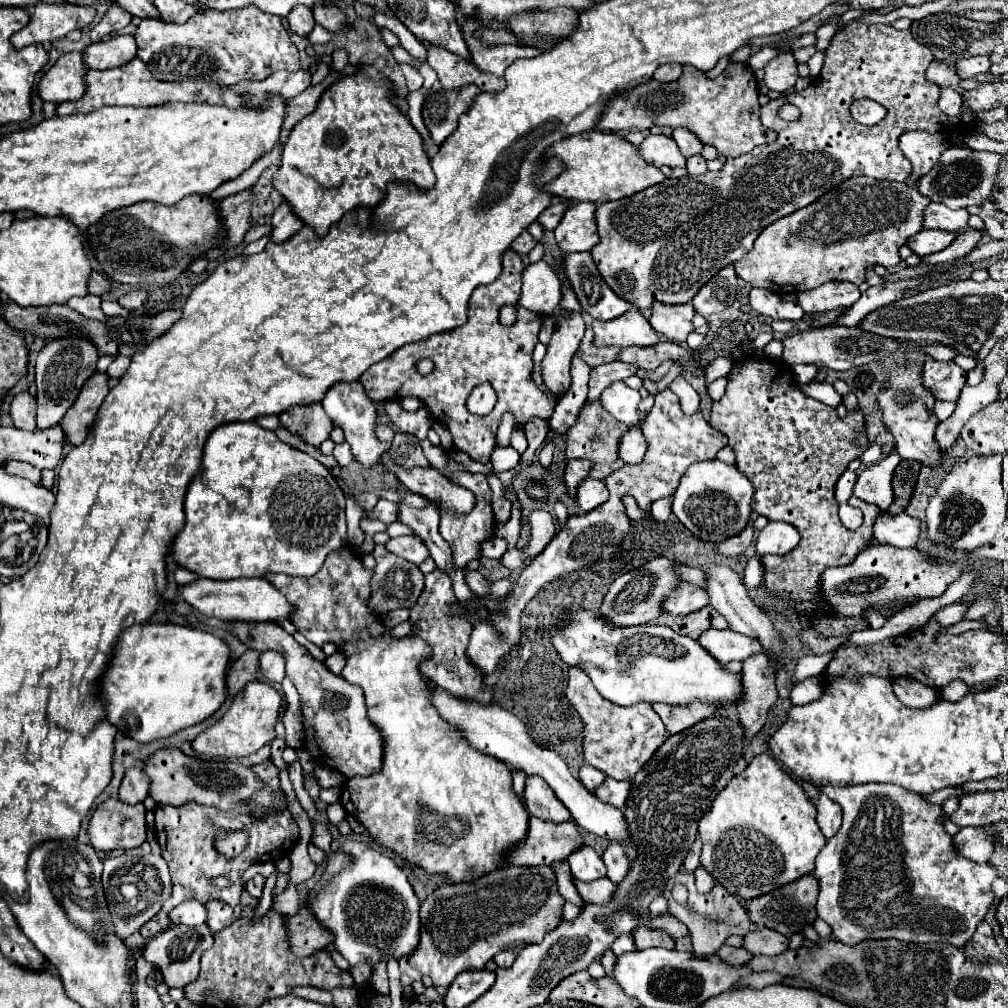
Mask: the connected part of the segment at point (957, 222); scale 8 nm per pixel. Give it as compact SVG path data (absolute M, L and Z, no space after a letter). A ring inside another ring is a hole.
M929 203L923 211L925 229L943 229L943 231L963 231L967 227L969 213L967 209L949 209L941 203Z

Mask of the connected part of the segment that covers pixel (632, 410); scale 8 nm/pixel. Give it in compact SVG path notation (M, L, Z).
M623 381L611 383L601 393L601 405L621 423L627 423L629 427L639 425L639 403L641 395L639 391L627 387Z

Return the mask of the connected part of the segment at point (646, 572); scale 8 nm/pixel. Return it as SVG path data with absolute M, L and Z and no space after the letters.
M661 557L661 559L653 559L637 569L631 569L629 573L619 575L601 605L603 615L607 615L607 619L611 619L611 623L619 623L619 625L645 625L651 623L655 617L659 617L663 613L661 609L661 599L679 583L679 579L675 577L675 573L671 571L671 565L675 565L677 561Z

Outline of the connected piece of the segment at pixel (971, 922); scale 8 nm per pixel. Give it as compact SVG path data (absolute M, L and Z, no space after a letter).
M867 783L843 789L823 787L823 793L843 809L843 825L821 849L813 871L819 879L817 915L831 925L837 941L855 945L865 939L893 937L913 943L939 939L949 945L965 945L993 903L991 885L999 873L989 863L977 865L953 851L953 839L941 825L941 805L929 805L921 795L891 783Z

